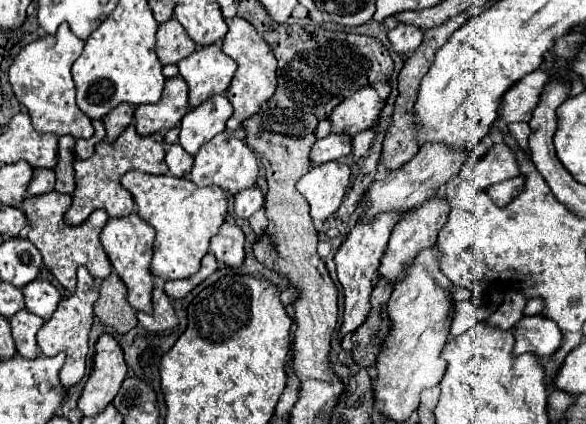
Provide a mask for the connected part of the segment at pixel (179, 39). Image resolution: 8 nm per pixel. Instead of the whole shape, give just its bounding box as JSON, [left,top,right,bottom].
[155,17,197,65]

